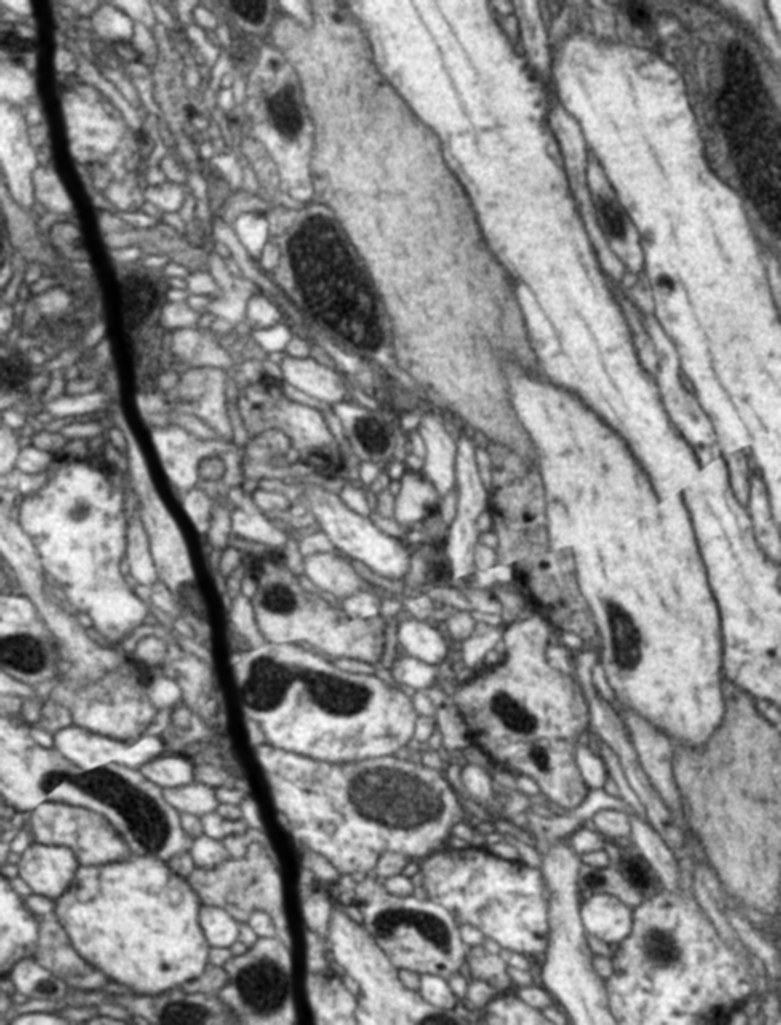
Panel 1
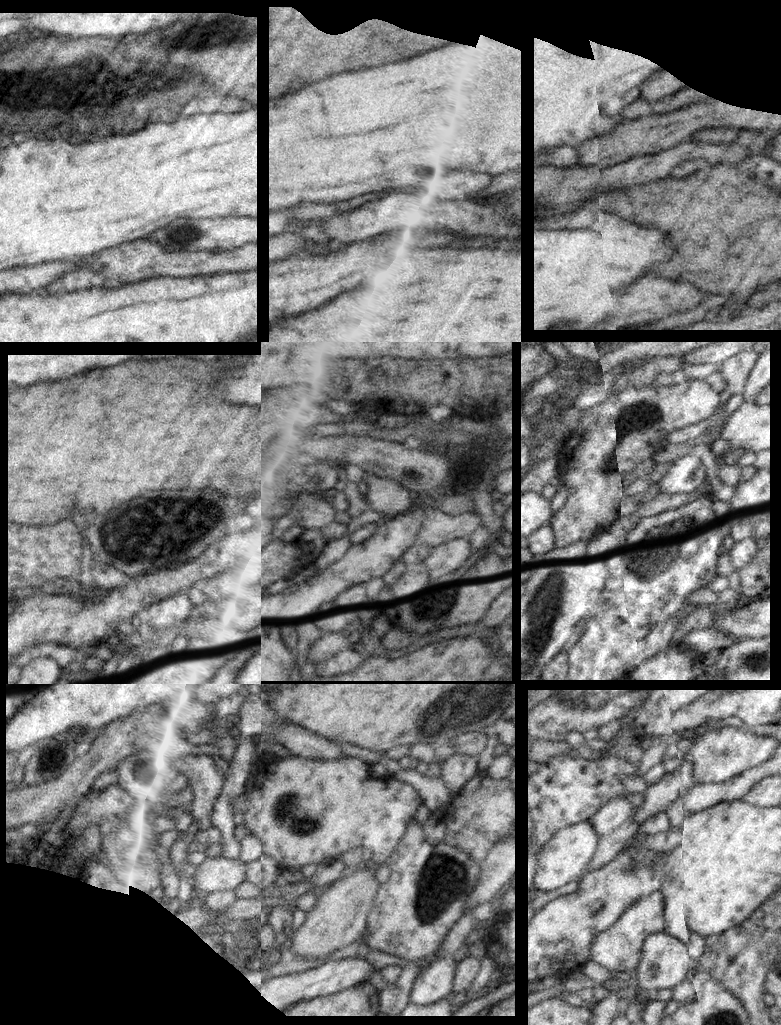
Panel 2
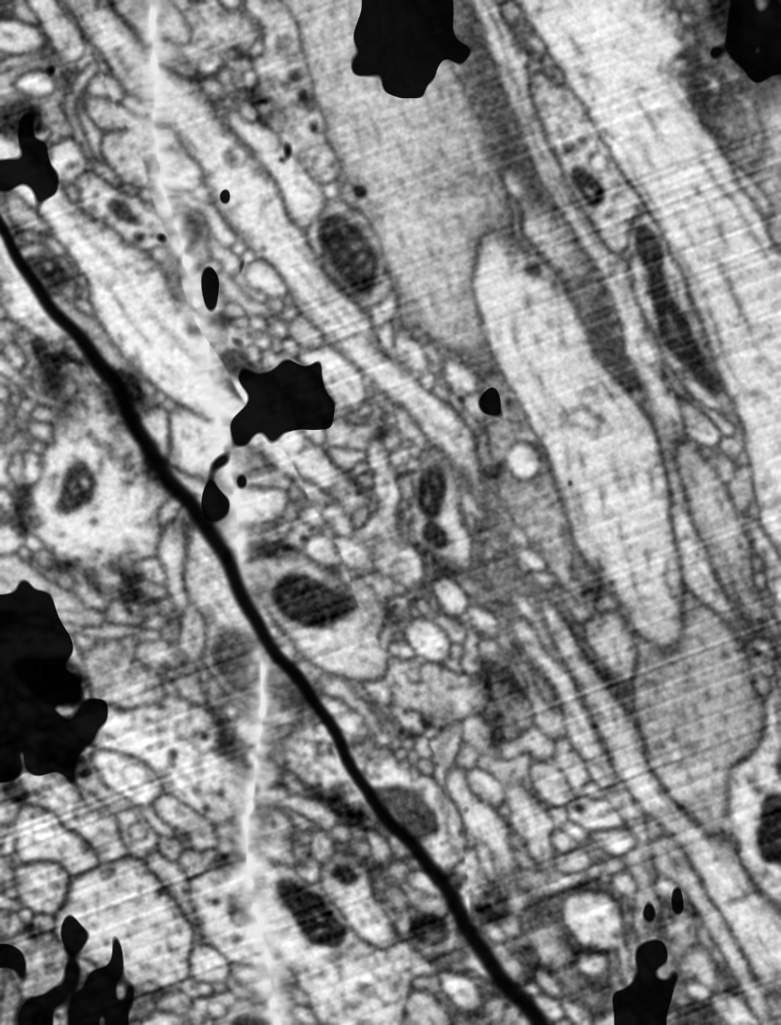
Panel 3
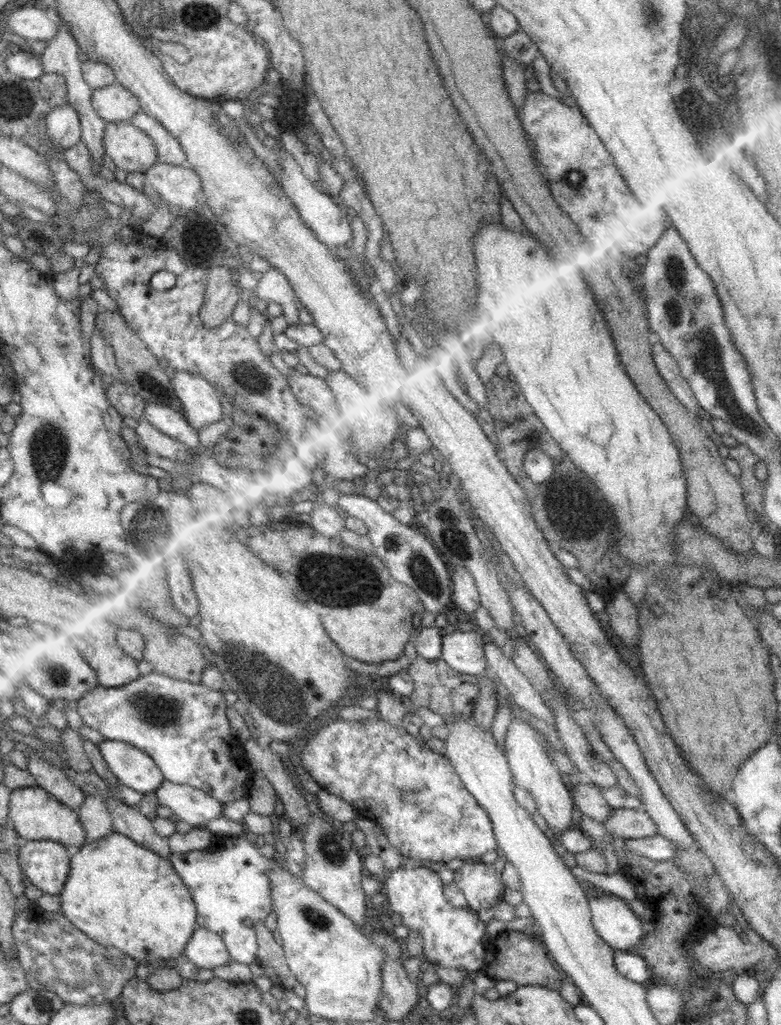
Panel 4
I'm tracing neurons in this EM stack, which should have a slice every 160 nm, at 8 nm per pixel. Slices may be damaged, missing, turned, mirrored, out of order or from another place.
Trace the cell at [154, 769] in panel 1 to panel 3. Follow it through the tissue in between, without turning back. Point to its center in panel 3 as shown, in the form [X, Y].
[201, 833]

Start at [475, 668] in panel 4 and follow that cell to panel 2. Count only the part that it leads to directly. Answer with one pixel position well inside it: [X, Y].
[532, 510]

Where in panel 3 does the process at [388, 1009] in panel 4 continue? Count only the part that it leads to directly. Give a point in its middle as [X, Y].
[427, 1024]

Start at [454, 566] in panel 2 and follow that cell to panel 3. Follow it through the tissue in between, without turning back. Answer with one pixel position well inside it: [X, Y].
[351, 553]

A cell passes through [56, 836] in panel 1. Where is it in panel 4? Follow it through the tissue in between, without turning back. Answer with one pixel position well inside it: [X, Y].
[36, 816]

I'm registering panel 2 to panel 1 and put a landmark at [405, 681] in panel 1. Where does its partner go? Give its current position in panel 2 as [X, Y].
[554, 552]

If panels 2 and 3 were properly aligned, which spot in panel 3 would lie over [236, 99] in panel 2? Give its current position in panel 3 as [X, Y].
[780, 242]

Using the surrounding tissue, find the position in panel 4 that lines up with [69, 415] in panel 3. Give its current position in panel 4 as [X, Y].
[41, 412]

